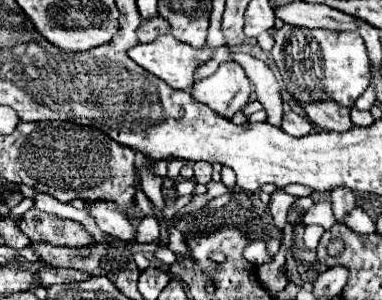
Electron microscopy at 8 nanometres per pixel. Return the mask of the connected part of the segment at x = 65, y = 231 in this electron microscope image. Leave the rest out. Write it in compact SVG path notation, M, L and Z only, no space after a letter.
M34 208L22 216L20 230L30 238L30 242L46 240L54 246L88 246L92 242L92 236L84 230L82 224Z

